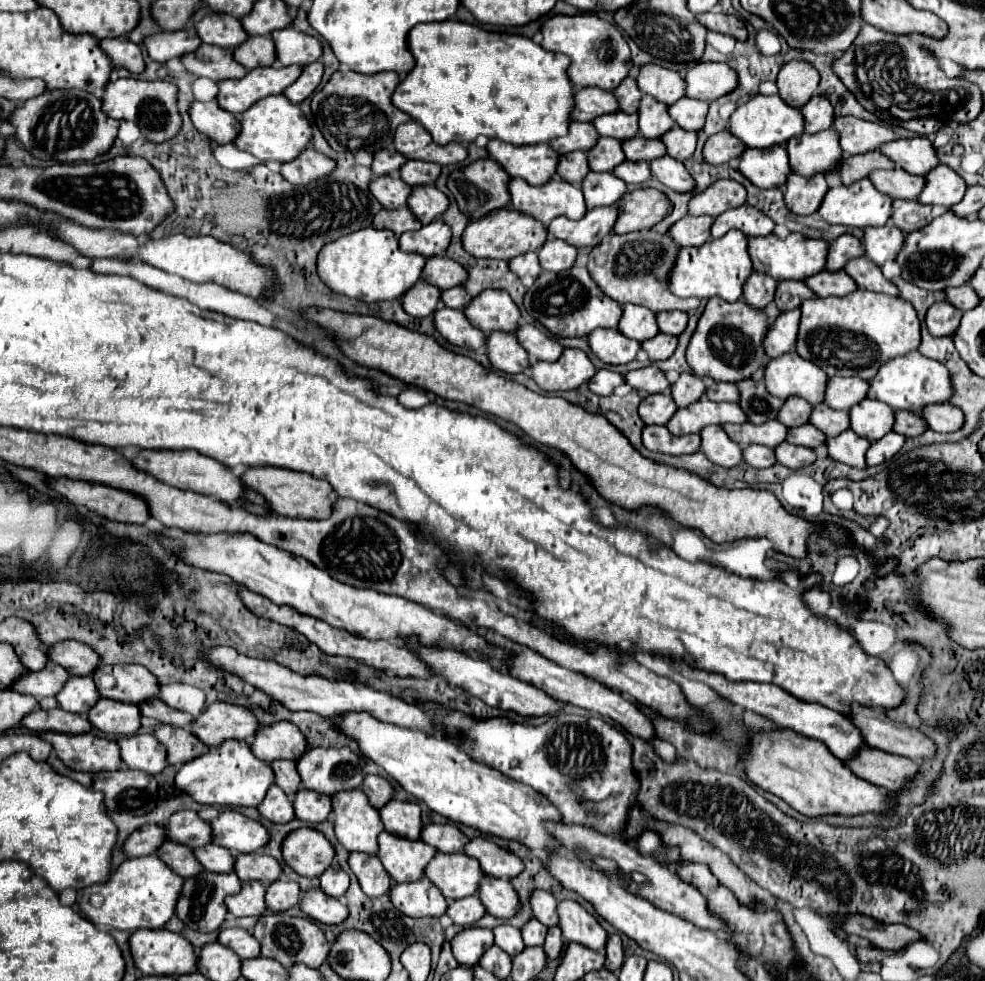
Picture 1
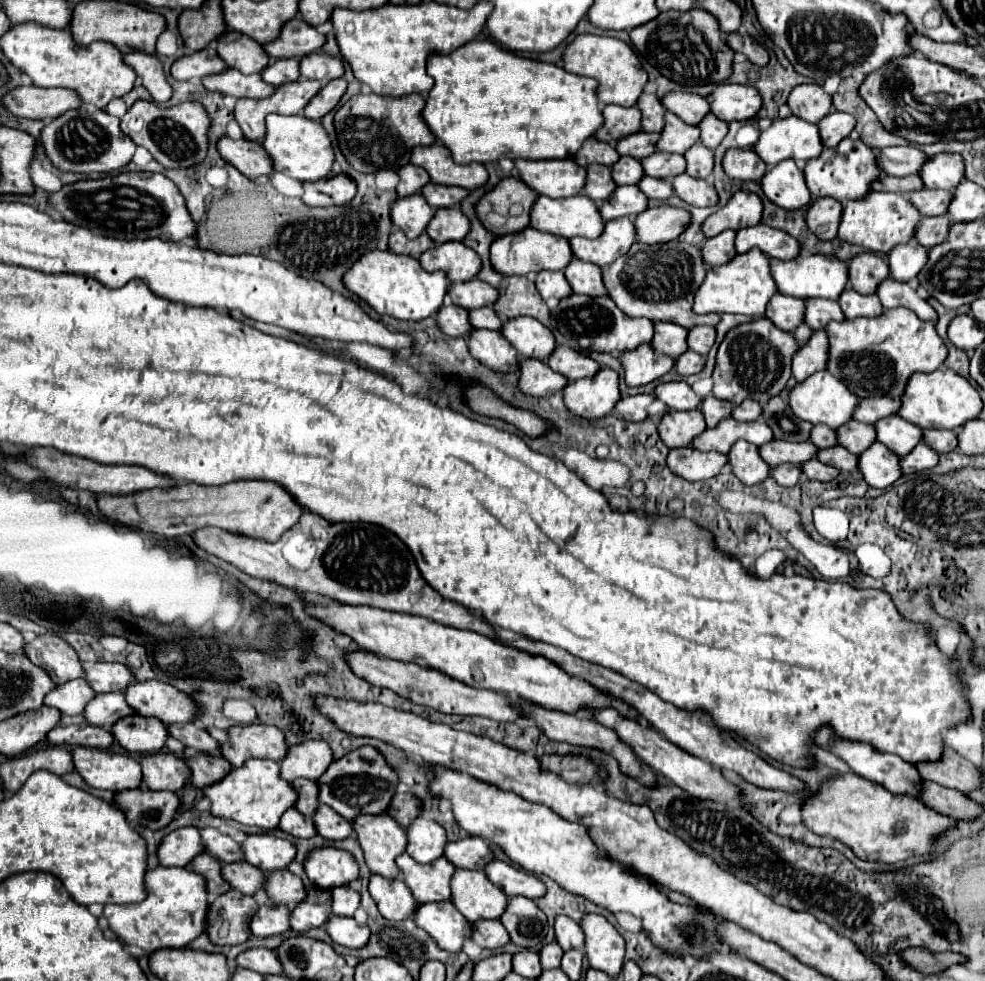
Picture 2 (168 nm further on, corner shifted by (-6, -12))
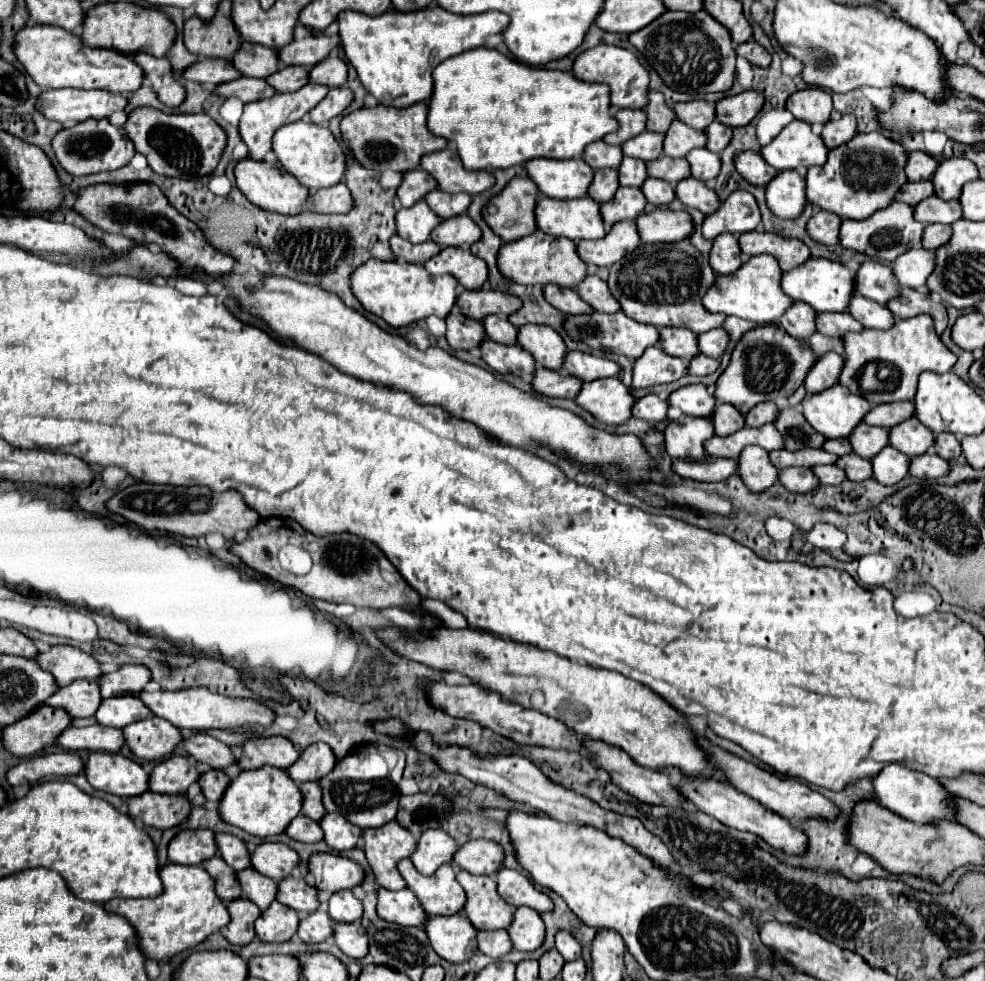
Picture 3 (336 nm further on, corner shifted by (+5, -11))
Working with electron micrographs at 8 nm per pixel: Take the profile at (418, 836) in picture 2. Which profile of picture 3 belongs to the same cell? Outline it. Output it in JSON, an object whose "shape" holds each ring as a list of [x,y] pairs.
{"shape":[[[440,828],[424,830],[410,860],[418,872],[432,874],[432,872],[436,872],[438,866],[452,862],[452,856],[456,850],[458,850],[456,842],[450,838],[448,832],[444,832]]]}

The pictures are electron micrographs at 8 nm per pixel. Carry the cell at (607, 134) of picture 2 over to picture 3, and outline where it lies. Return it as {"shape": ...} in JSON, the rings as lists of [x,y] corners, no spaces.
{"shape":[[[618,110],[614,118],[620,122],[620,130],[606,134],[602,140],[608,144],[624,144],[626,140],[634,138],[636,134],[644,132],[646,126],[646,114],[644,110]]]}

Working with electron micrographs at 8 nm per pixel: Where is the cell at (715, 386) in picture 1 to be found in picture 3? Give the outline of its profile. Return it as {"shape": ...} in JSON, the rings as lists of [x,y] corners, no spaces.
{"shape":[[[762,402],[760,406],[754,406],[752,410],[748,410],[748,414],[744,414],[744,420],[746,420],[746,426],[762,426],[762,424],[774,422],[776,414],[778,414],[776,404]]]}

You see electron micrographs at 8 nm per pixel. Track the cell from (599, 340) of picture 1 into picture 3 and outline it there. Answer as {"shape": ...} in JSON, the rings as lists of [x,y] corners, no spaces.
{"shape":[[[656,344],[644,350],[642,358],[634,360],[634,374],[632,374],[632,388],[648,388],[654,384],[674,382],[678,380],[688,368],[686,360],[672,358],[664,354],[664,350]]]}

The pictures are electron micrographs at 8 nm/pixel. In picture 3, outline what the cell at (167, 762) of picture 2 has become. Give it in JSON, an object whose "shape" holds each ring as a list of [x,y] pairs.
{"shape":[[[170,756],[158,762],[150,774],[150,790],[158,794],[184,794],[200,772],[186,762],[184,756]]]}

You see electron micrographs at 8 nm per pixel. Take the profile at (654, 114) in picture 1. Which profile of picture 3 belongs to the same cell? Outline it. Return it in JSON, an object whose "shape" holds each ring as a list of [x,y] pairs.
{"shape":[[[672,120],[672,126],[664,136],[664,154],[670,158],[684,158],[692,148],[702,148],[704,144],[704,132],[698,132],[680,120]]]}

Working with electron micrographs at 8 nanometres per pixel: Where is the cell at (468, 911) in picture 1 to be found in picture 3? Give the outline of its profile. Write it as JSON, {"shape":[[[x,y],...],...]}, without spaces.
{"shape":[[[480,930],[476,940],[478,940],[478,950],[486,956],[492,956],[494,960],[502,958],[512,950],[512,942],[506,930]]]}

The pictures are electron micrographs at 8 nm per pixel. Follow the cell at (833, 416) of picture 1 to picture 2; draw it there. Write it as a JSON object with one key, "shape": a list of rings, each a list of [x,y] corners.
{"shape":[[[853,419],[851,423],[847,423],[847,427],[839,427],[839,445],[843,445],[855,455],[861,455],[875,441],[877,441],[877,433],[873,425]]]}

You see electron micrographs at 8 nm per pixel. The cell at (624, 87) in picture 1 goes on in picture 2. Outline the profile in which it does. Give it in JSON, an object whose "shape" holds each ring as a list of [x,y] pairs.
{"shape":[[[643,93],[639,97],[637,107],[643,111],[643,131],[661,133],[665,127],[665,107],[657,95]]]}

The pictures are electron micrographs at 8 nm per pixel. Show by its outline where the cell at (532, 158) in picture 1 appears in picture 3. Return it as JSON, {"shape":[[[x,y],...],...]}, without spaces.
{"shape":[[[536,158],[532,162],[524,164],[528,178],[536,182],[538,190],[548,196],[548,198],[560,198],[560,200],[568,200],[568,198],[582,198],[586,196],[586,190],[592,182],[592,174],[594,170],[584,162],[584,160],[552,160],[552,158]]]}

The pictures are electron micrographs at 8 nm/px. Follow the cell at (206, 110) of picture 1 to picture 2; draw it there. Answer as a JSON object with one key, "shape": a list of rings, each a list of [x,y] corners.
{"shape":[[[223,137],[217,147],[221,157],[233,167],[237,167],[239,173],[251,181],[275,173],[271,157],[267,155],[267,151],[263,151],[261,143],[249,143],[247,139],[233,141],[229,137]]]}

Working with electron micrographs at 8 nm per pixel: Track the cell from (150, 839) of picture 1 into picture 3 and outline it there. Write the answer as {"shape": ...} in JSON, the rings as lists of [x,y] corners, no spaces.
{"shape":[[[182,830],[168,844],[172,864],[200,864],[212,856],[216,856],[212,830]]]}

